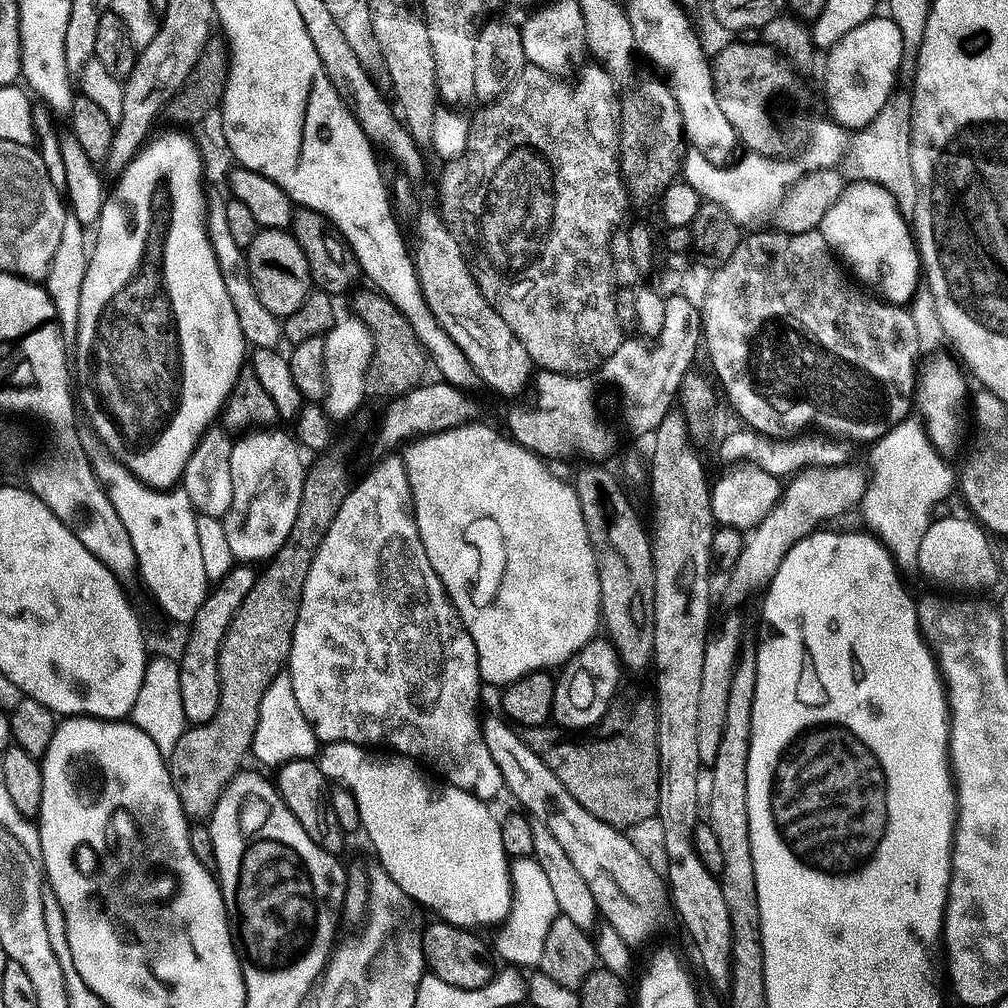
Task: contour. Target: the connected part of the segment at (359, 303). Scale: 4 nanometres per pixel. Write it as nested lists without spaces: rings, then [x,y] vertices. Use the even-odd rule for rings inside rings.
[[[375,290],[355,293],[355,315],[372,332],[376,343],[372,365],[368,371],[368,386],[373,397],[388,396],[395,398],[407,396],[415,388],[425,383],[424,375],[430,372],[430,359],[428,351],[414,334],[414,326],[406,322],[406,318],[391,302]]]

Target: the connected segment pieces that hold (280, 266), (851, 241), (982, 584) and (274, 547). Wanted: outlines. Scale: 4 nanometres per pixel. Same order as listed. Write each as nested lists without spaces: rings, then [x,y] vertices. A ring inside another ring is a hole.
[[[263,229],[246,251],[250,278],[262,306],[266,306],[266,310],[270,310],[270,314],[277,318],[287,318],[290,314],[295,314],[302,307],[302,302],[306,302],[306,298],[313,292],[314,285],[306,254],[302,254],[302,246],[298,246],[291,231]]]
[[[849,183],[844,196],[822,219],[818,231],[825,236],[837,257],[847,265],[851,275],[861,285],[867,286],[890,304],[908,306],[916,299],[922,288],[920,249],[916,245],[914,228],[909,217],[899,208],[899,202],[890,190],[874,183]]]
[[[937,519],[926,530],[923,539],[920,572],[936,584],[944,588],[953,588],[956,594],[980,594],[1000,576],[1000,568],[996,565],[996,556],[992,553],[993,541],[989,533],[975,519],[940,520]]]
[[[257,430],[244,434],[232,446],[230,468],[234,470],[234,506],[230,514],[224,517],[223,523],[233,558],[244,566],[260,566],[265,562],[271,562],[280,553],[282,546],[286,546],[290,538],[290,530],[294,530],[294,522],[298,522],[304,497],[306,475],[304,457],[306,456],[295,435],[287,436],[280,431]]]

